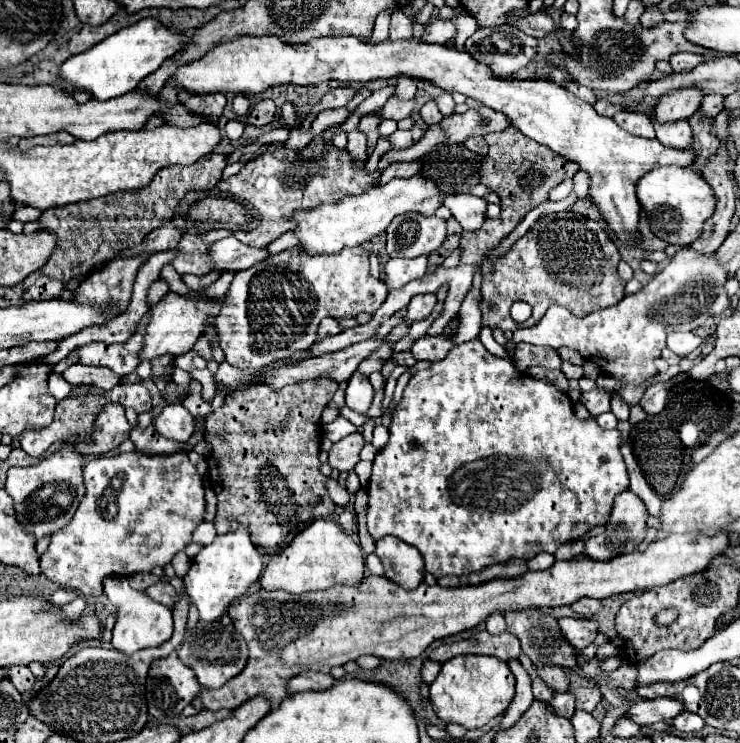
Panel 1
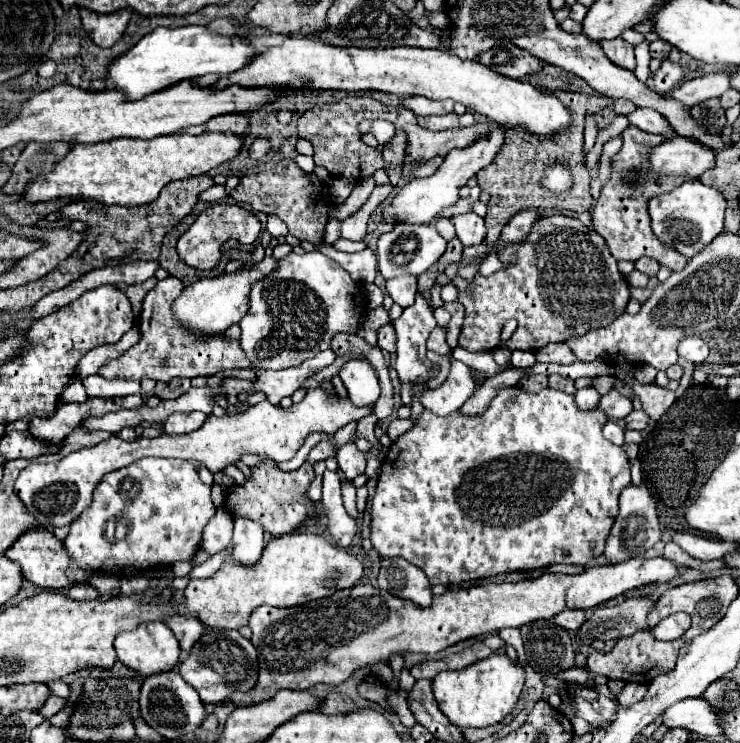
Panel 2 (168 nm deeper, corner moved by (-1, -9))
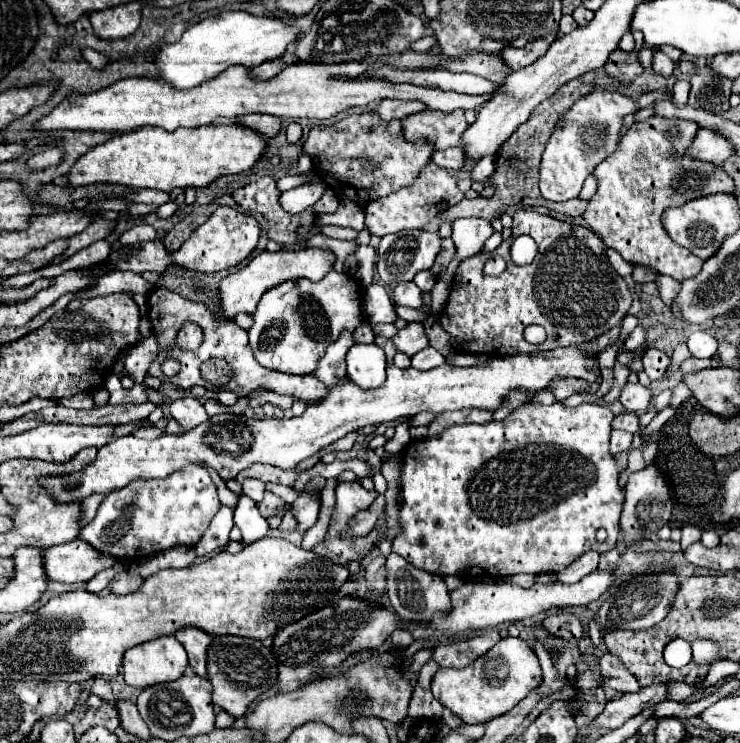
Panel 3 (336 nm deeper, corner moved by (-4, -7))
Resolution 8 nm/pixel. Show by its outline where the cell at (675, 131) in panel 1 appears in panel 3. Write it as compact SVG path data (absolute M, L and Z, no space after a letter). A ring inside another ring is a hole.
M595 88L591 94L577 100L567 112L563 112L563 116L559 118L559 126L553 130L543 152L539 182L541 194L553 202L577 198L585 178L603 158L607 158L617 149L623 120L635 110L637 106L629 96Z

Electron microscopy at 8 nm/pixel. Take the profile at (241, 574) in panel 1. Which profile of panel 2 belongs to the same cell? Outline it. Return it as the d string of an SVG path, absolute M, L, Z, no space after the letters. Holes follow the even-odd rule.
M248 518L234 520L234 536L232 550L228 558L242 566L254 566L264 552L264 530L258 522L250 522Z

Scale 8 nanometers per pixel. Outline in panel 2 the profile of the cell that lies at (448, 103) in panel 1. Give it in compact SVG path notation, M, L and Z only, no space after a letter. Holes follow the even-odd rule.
M412 96L404 102L406 108L412 108L416 116L446 116L452 112L452 100L430 100L424 96Z

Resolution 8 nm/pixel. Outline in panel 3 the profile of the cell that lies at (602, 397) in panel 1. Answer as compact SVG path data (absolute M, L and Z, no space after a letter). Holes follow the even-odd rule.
M637 382L637 384L627 384L623 388L619 400L625 406L625 410L629 410L629 412L645 412L651 406L653 394L647 386L641 386Z

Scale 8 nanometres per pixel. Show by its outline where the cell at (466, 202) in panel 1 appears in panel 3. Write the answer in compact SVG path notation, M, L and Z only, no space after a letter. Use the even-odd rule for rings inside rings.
M459 218L453 222L453 242L457 248L455 258L461 262L479 253L486 240L493 234L491 224L483 218Z

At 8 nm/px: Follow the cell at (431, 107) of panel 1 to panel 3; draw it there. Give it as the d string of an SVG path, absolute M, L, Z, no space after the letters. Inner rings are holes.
M421 110L417 114L405 116L401 126L407 140L427 140L435 146L435 150L445 150L449 146L461 146L461 136L467 130L467 120L463 110L455 110L451 114Z

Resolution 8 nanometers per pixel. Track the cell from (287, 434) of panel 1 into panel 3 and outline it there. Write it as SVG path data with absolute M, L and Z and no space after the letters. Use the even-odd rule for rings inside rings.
M265 492L265 498L263 498L263 502L259 502L259 504L257 504L259 512L261 512L265 518L273 516L273 514L275 514L277 510L281 510L283 506L285 506L285 502L283 502L279 496L271 494L271 492Z

